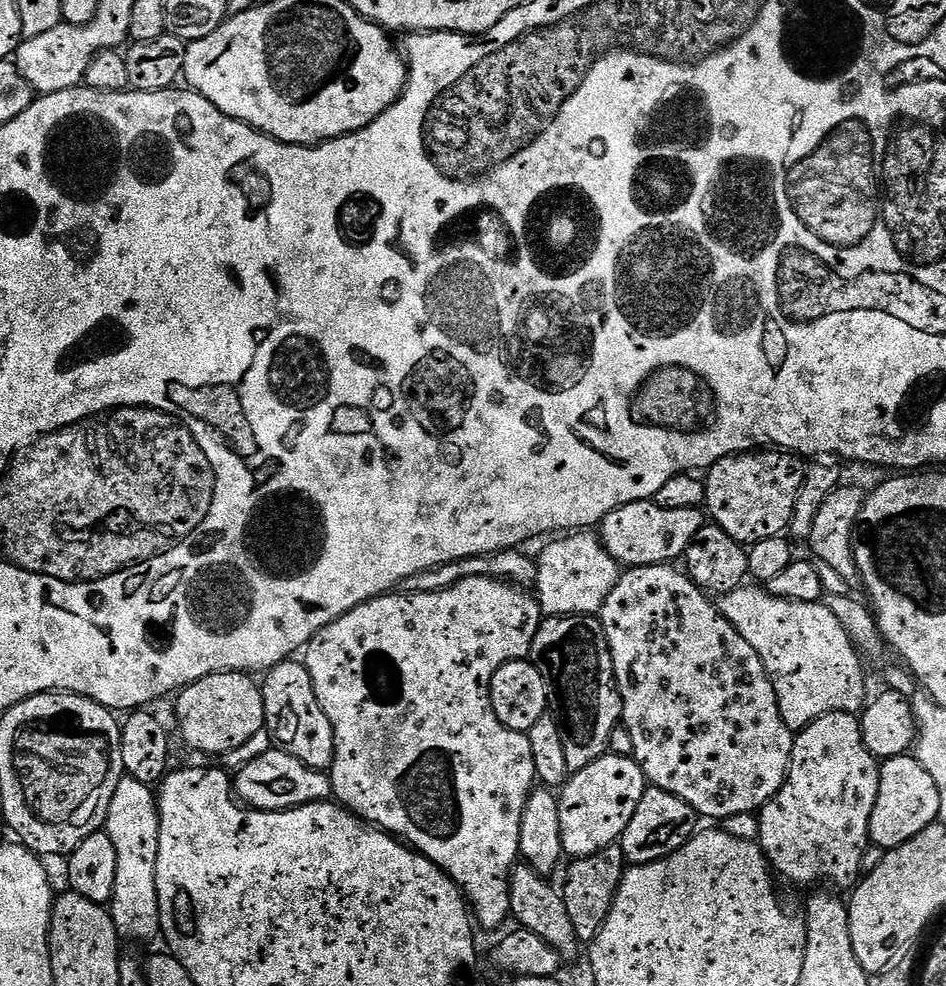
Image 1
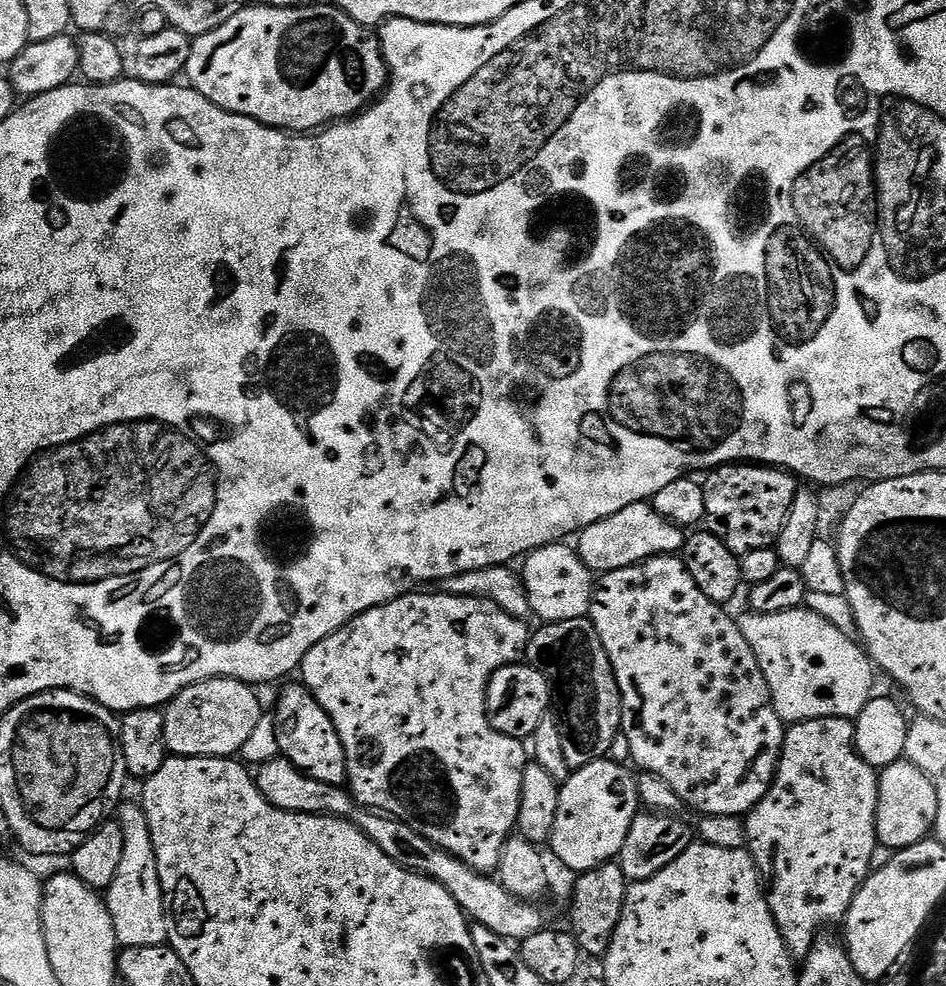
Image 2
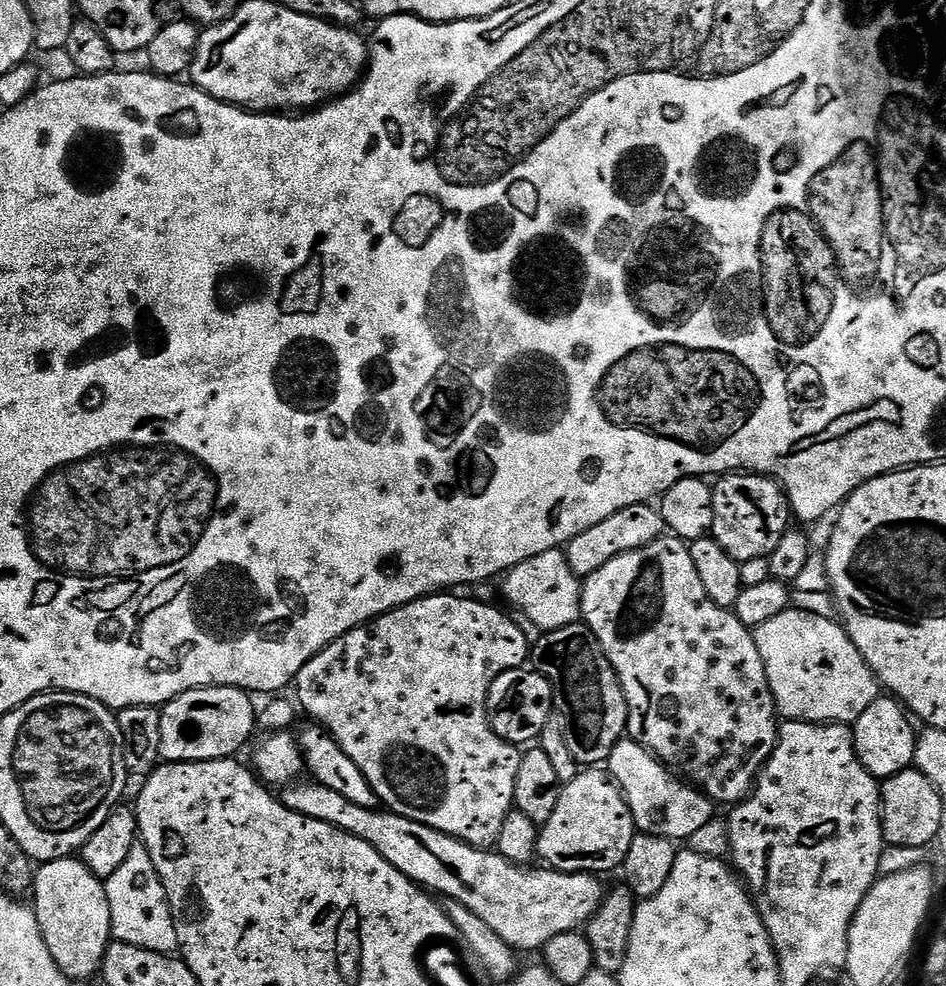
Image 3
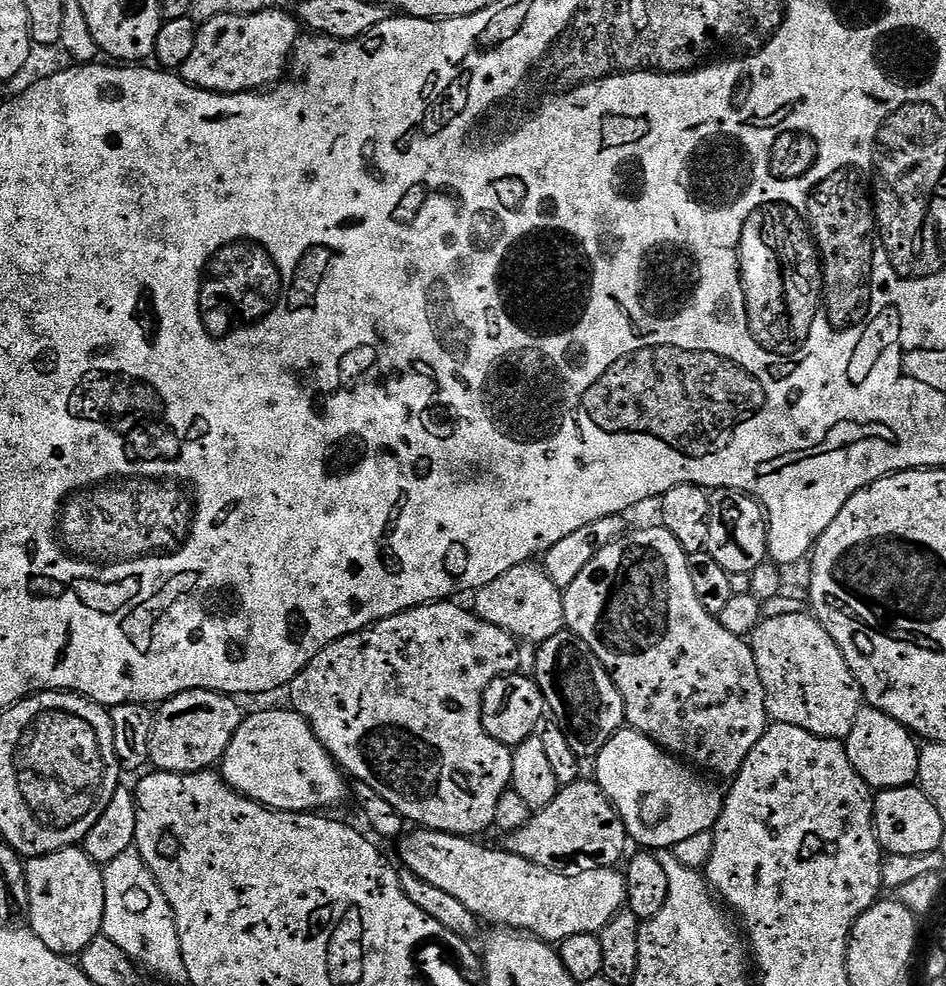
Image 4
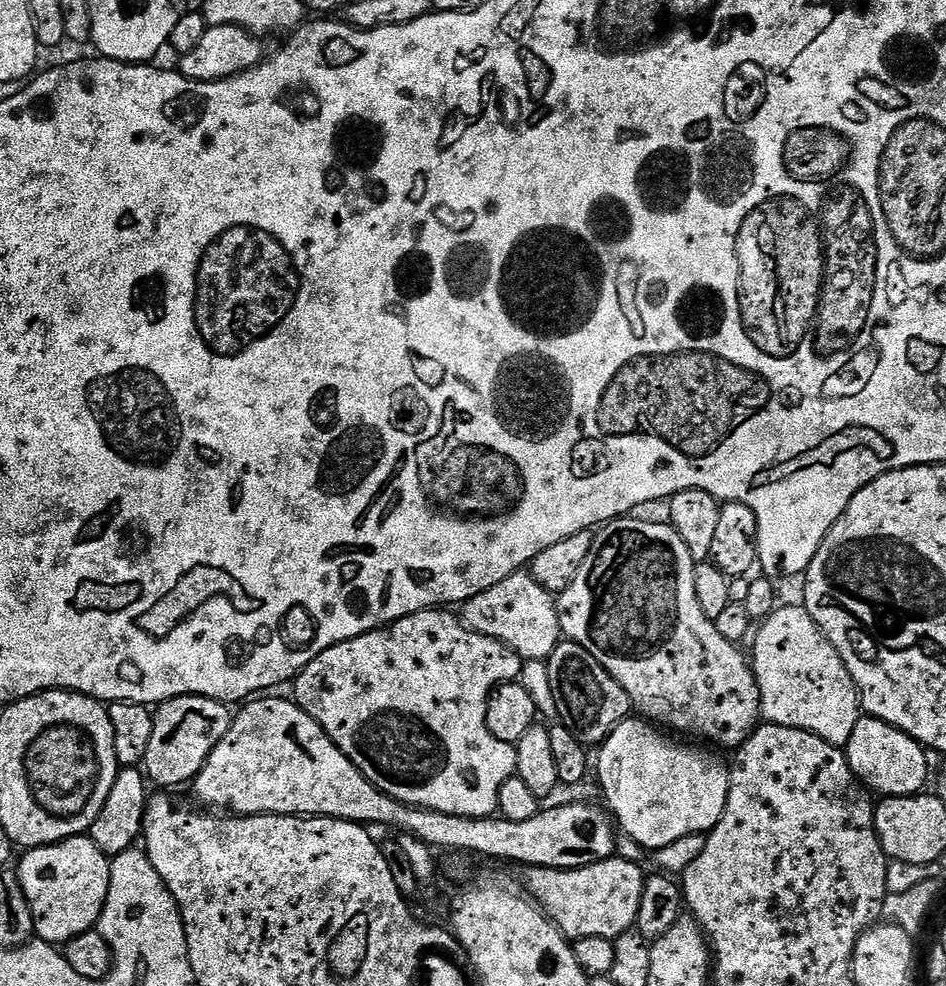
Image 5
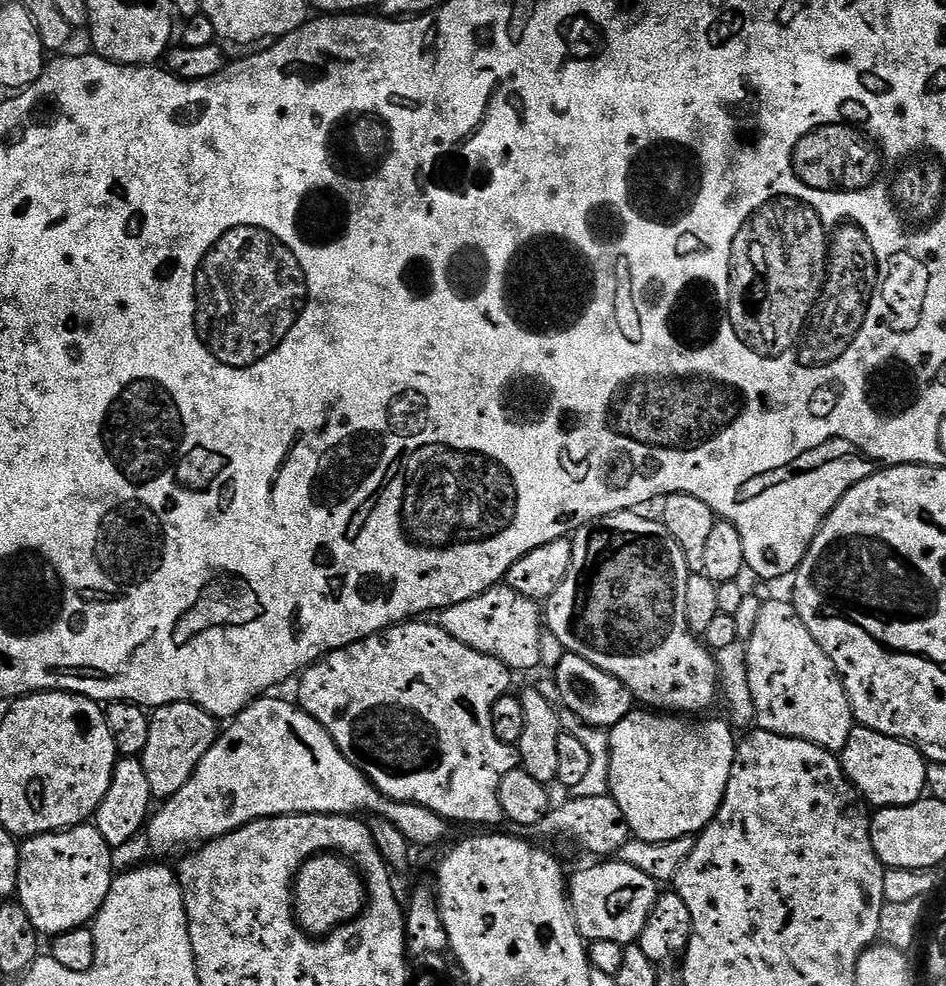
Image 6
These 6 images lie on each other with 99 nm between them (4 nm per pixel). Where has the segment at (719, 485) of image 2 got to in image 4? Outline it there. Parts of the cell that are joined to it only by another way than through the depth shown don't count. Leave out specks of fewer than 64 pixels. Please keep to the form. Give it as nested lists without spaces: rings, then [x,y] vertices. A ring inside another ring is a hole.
[[[717,488],[711,493],[710,538],[706,551],[730,574],[752,573],[769,559],[768,518],[764,507],[747,492]]]

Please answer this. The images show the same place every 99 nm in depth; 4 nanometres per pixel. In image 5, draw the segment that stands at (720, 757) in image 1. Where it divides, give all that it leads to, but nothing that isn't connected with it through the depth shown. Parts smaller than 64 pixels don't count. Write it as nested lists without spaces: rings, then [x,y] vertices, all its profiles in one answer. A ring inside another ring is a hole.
[[[621,518],[609,520],[607,524],[597,527],[592,537],[590,554],[586,554],[586,562],[578,566],[578,574],[566,586],[566,590],[555,597],[558,610],[558,622],[561,633],[575,644],[581,644],[591,656],[598,658],[598,662],[611,674],[612,677],[626,690],[633,709],[643,719],[673,733],[685,732],[688,736],[701,736],[712,744],[721,744],[724,748],[735,750],[745,744],[761,723],[760,715],[760,691],[756,676],[752,673],[752,665],[749,657],[739,651],[737,645],[731,644],[722,634],[718,634],[715,620],[706,618],[702,614],[702,608],[698,606],[698,596],[694,594],[694,570],[697,561],[693,560],[690,550],[686,550],[686,542],[678,538],[671,524],[651,524],[648,520],[632,520],[636,518]]]

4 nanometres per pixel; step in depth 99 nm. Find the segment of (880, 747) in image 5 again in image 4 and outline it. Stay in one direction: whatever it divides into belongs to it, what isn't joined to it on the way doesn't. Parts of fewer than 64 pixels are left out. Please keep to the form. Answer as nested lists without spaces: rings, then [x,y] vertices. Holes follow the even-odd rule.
[[[861,707],[858,718],[854,718],[854,726],[850,726],[846,747],[854,770],[858,770],[860,777],[873,790],[907,788],[916,780],[920,761],[917,737],[894,718],[882,714],[882,710]]]

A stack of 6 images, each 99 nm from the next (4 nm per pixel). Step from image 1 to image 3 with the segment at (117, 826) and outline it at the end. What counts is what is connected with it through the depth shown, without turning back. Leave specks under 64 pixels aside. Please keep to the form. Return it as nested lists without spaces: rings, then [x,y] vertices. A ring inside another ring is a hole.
[[[138,842],[126,854],[126,862],[114,870],[112,877],[105,883],[104,889],[110,898],[120,896],[118,900],[118,936],[127,944],[142,946],[155,952],[175,953],[180,947],[178,934],[174,930],[172,908],[168,905],[166,890],[154,870],[154,862],[143,842]]]

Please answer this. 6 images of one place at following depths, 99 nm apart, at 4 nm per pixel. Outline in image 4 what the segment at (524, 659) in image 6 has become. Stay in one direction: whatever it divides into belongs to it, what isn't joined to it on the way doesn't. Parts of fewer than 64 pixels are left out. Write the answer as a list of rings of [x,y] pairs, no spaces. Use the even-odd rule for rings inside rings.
[[[539,563],[519,564],[514,566],[514,570],[506,570],[502,578],[494,578],[494,582],[477,588],[474,599],[477,616],[490,622],[490,626],[504,628],[521,642],[529,640],[532,646],[538,646],[543,640],[565,631],[563,591],[554,586]]]

